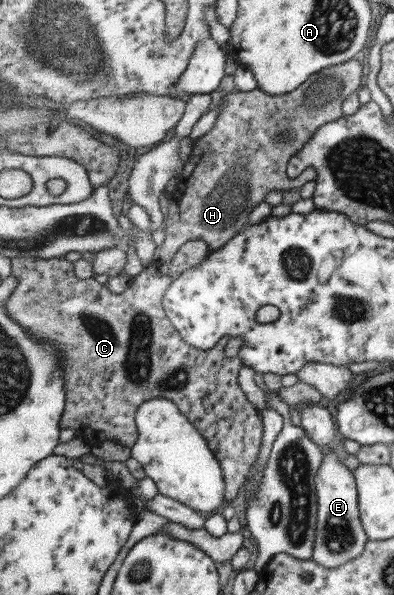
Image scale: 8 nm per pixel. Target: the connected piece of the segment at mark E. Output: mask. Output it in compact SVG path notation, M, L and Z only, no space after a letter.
M329 452L324 455L320 473L316 477L318 493L318 522L316 527L316 544L312 559L323 567L341 567L364 553L368 543L360 516L359 493L354 472L349 471L340 462L337 453Z

